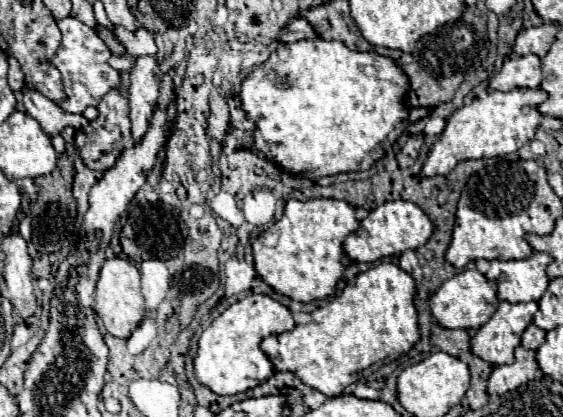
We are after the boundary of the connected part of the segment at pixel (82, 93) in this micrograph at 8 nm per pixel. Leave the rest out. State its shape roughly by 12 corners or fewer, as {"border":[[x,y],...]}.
{"border":[[80,20],[58,22],[54,64],[66,112],[82,114],[120,86],[108,46]]}

